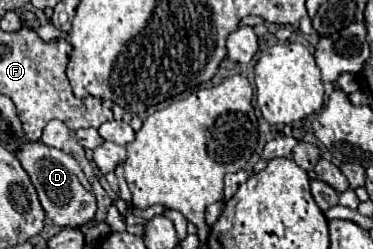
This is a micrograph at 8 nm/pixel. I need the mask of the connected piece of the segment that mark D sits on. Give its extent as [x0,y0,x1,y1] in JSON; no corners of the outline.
[18,141,96,227]

